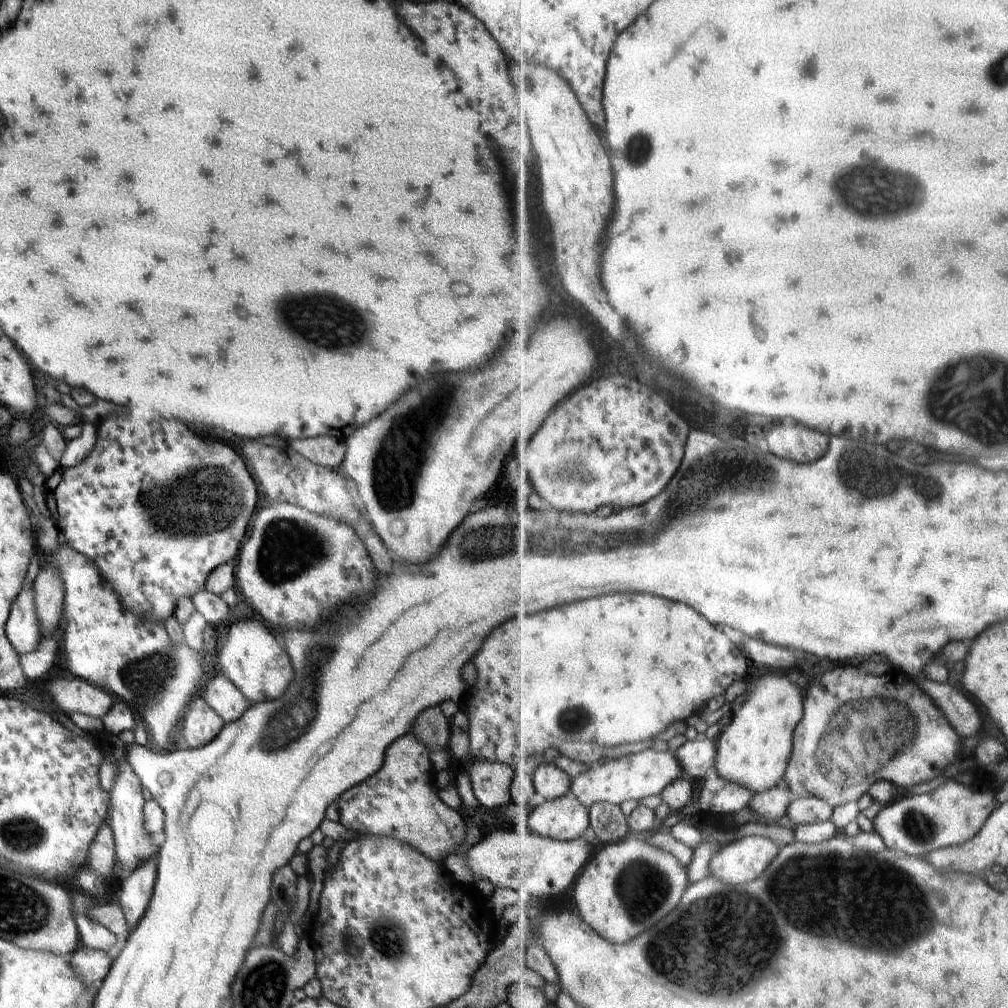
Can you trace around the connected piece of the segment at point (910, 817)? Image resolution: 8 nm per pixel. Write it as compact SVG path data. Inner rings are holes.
M948 779L931 792L885 805L873 821L874 830L884 838L889 849L924 859L930 852L968 843L976 838L998 807L993 792L974 791L956 780Z

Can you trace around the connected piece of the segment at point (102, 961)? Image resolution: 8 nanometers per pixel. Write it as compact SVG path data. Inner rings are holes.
M85 947L76 949L69 957L70 966L78 972L78 978L94 993L102 986L104 979L110 974L114 959L102 950Z

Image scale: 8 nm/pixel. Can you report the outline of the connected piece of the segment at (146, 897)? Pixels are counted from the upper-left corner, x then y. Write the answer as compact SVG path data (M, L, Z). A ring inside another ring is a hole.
M150 858L118 880L118 904L122 908L122 914L130 931L144 916L151 902L156 875L157 858Z

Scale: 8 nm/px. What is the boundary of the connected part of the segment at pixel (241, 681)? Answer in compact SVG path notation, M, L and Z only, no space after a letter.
M242 620L228 628L226 640L218 654L218 664L221 674L242 692L250 704L276 700L292 680L292 668L285 648L258 620Z

